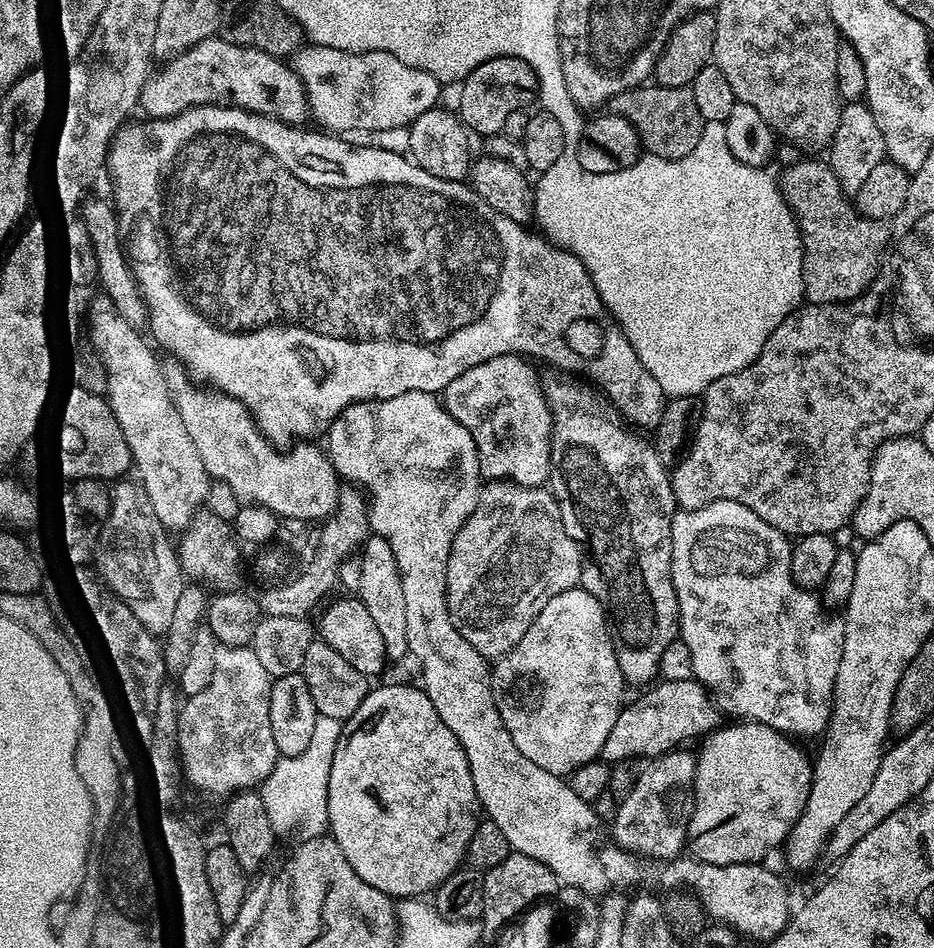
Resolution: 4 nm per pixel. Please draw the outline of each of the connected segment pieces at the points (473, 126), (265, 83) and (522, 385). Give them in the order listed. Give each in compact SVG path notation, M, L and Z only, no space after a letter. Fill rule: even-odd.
M499 56L482 62L464 77L459 88L460 120L473 133L481 132L484 136L492 136L503 129L506 118L510 118L514 110L524 108L534 100L534 73L531 66L525 60L519 60L517 56Z
M236 52L236 56L220 60L220 68L232 68L232 72L240 72L240 88L232 88L233 105L251 112L260 112L269 118L286 120L289 124L299 125L307 121L310 111L304 83L288 64L288 68L284 64L287 63L283 59L270 54L252 56L252 52Z
M496 355L478 366L467 368L454 378L442 393L442 401L457 421L475 427L484 433L484 446L492 458L494 474L512 474L522 482L538 482L546 474L546 462L554 457L552 439L552 411L540 376L521 355ZM514 391L514 396L496 394ZM476 422L476 423L475 423Z

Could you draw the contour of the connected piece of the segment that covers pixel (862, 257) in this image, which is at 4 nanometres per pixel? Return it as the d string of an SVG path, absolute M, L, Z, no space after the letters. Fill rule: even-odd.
M820 158L804 159L808 160L794 161L778 176L780 193L800 227L800 241L804 247L804 300L809 304L853 301L864 296L868 283L880 272L880 255L888 244L889 221L860 216L846 199L838 179L825 161ZM835 216L844 216L840 228L836 224L828 228L828 220Z

